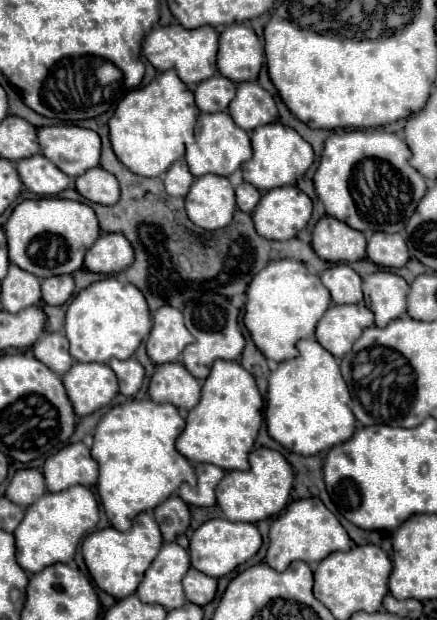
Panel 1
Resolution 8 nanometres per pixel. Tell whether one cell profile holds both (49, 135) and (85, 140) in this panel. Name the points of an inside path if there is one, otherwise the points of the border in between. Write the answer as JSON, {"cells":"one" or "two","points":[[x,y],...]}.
{"cells":"one","points":[[77,135]]}

